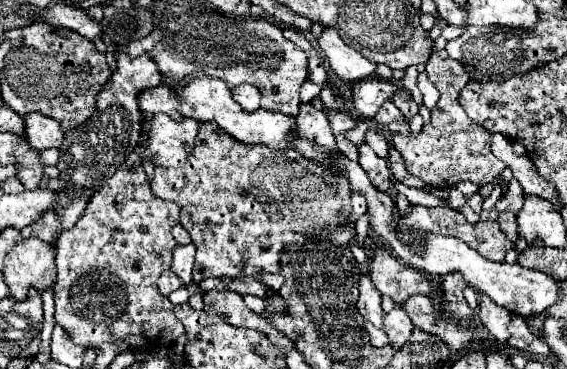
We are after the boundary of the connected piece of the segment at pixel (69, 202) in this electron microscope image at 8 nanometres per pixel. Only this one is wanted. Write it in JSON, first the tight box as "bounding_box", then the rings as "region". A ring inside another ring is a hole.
{"bounding_box":[54,53,162,235],"region":[[[116,53],[116,59],[118,59],[118,69],[112,75],[110,83],[98,93],[96,111],[92,113],[88,123],[68,131],[64,135],[64,145],[60,145],[60,159],[56,167],[62,187],[56,191],[56,209],[54,209],[54,213],[60,219],[58,235],[76,225],[88,201],[92,199],[92,193],[96,193],[96,189],[100,189],[100,185],[104,185],[104,181],[108,181],[116,173],[116,169],[124,163],[128,153],[132,153],[134,147],[140,143],[144,117],[138,107],[138,95],[144,89],[162,83],[162,75],[156,63],[152,63],[152,57],[148,53],[136,59],[128,57],[126,53]],[[90,133],[96,133],[98,139],[94,147],[88,137]]]}

